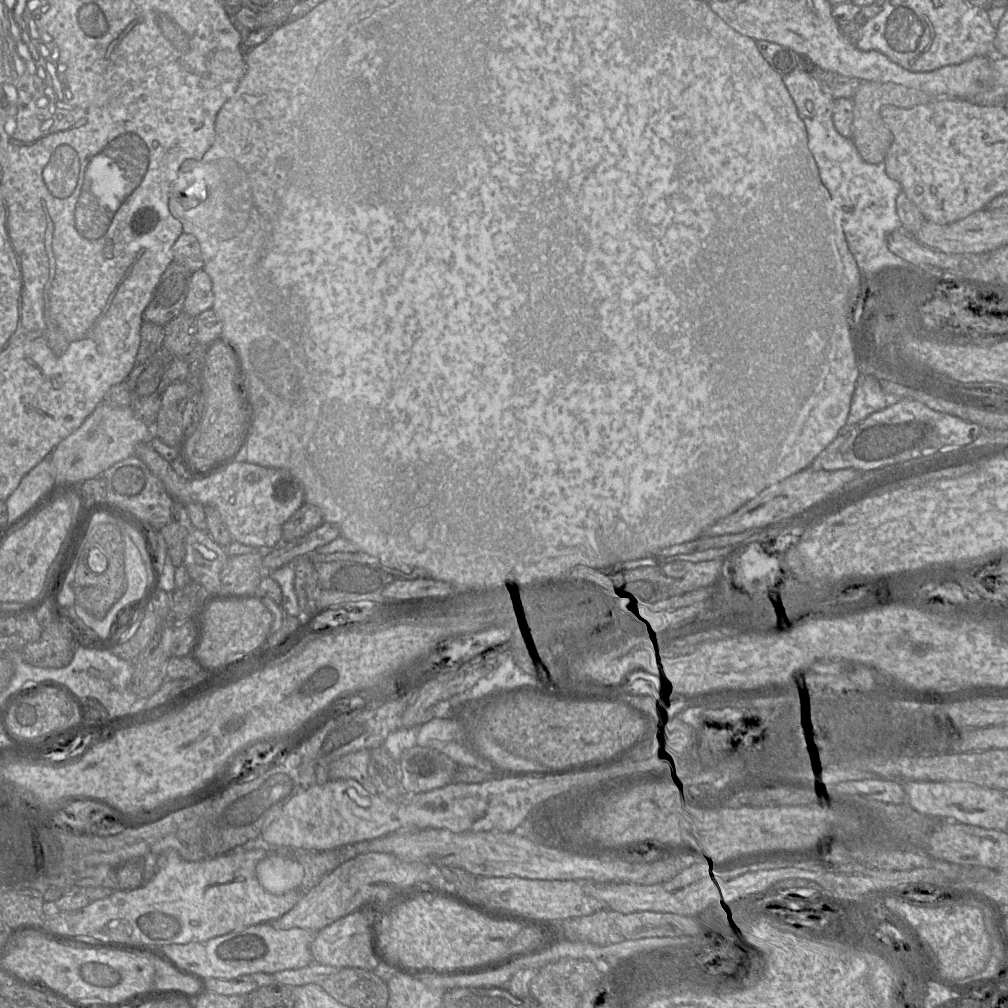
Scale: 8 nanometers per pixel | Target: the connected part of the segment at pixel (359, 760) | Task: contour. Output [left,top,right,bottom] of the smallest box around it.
[329,750,371,784]

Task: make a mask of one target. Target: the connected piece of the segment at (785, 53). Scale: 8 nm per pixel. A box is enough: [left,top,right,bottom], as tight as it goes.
[756,41,809,76]

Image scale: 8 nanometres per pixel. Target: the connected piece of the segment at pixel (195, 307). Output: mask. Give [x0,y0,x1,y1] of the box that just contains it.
[183,269,213,317]

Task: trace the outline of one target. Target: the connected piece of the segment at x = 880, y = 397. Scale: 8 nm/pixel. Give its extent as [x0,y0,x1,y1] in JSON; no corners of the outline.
[845,374,900,428]

